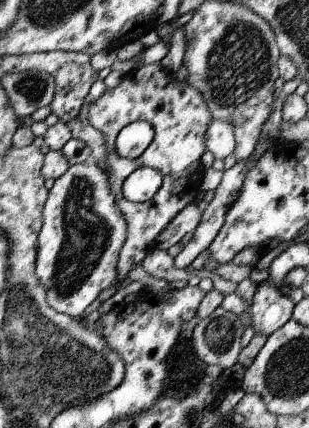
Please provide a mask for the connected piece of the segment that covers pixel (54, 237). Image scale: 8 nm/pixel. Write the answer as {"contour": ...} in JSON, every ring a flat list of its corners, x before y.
{"contour":[[89,157,85,163,69,167,59,179,55,179,49,189,45,207,43,207,43,227,37,237,37,259,35,259,35,277,47,291,47,305,57,313,81,319,85,307,97,299,97,295,117,283,117,261,119,251,127,239,127,223,121,215,115,195,111,191,107,173,95,165,95,159]]}

